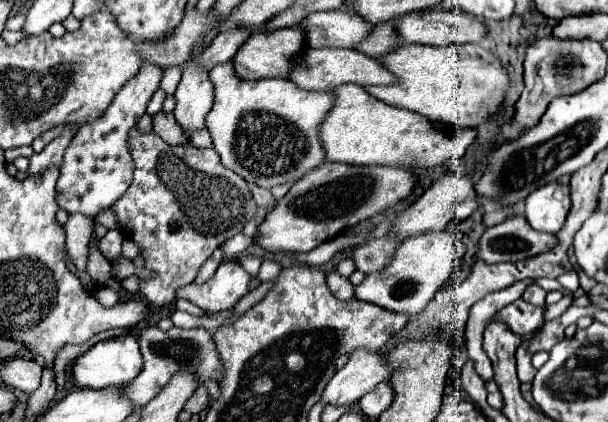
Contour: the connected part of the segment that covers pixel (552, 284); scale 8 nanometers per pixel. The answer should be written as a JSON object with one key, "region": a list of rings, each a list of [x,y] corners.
{"region":[[[538,278],[534,280],[537,285],[542,287],[545,291],[559,290],[563,295],[571,295],[572,292],[563,288],[556,279]]]}

